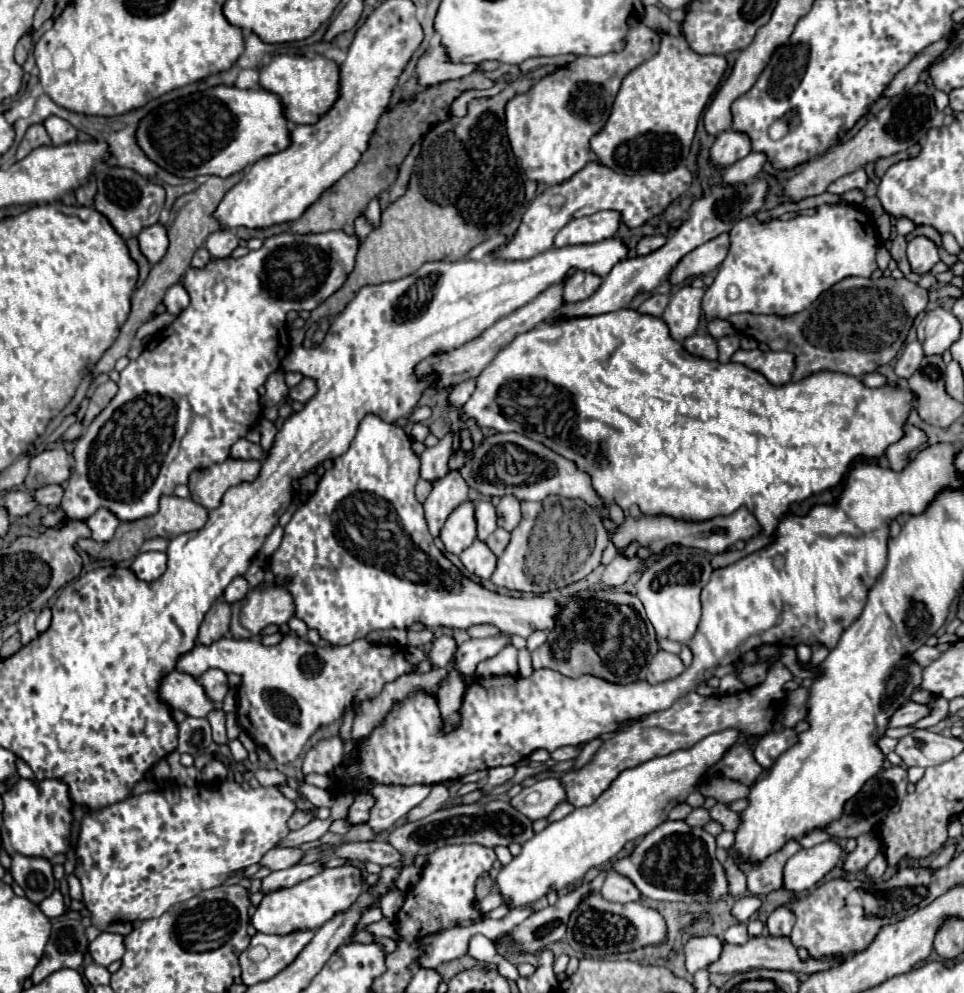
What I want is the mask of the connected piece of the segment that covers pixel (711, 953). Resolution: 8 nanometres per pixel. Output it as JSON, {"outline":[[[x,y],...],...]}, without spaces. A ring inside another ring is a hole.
{"outline":[[[715,935],[707,937],[691,937],[685,943],[685,961],[687,971],[695,973],[697,969],[707,969],[707,963],[713,963],[719,957],[721,939]]]}

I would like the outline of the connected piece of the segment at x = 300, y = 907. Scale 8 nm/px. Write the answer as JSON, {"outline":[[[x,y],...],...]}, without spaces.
{"outline":[[[345,863],[335,869],[325,869],[319,875],[301,881],[293,887],[265,893],[255,909],[255,915],[251,917],[251,925],[259,933],[275,935],[287,935],[299,929],[319,929],[323,923],[327,923],[327,919],[331,919],[339,911],[347,911],[347,907],[351,907],[351,903],[355,903],[355,899],[359,897],[361,889],[363,877],[357,867]]]}

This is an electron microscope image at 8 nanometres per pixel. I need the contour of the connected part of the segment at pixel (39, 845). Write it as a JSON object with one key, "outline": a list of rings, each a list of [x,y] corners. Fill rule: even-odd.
{"outline":[[[17,779],[15,785],[11,785],[3,793],[3,825],[1,825],[1,845],[3,849],[13,857],[15,853],[29,855],[29,857],[43,857],[53,859],[57,853],[65,853],[69,849],[69,835],[71,835],[71,823],[73,823],[73,803],[69,797],[69,787],[59,779],[43,779],[43,781],[31,781],[31,779]]]}

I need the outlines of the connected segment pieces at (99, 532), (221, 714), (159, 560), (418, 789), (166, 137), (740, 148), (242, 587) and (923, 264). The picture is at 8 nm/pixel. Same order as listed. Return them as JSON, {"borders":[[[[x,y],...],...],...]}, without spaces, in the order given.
{"borders":[[[[101,507],[101,509],[97,509],[85,523],[87,523],[89,529],[93,531],[93,539],[95,539],[95,541],[109,541],[121,521],[117,519],[117,515],[115,515],[113,511]]],[[[213,709],[209,715],[207,715],[207,721],[213,729],[213,741],[223,745],[227,743],[227,737],[225,737],[225,711],[223,709]]],[[[161,551],[139,553],[131,565],[131,571],[137,575],[137,579],[147,583],[159,579],[159,575],[163,575],[165,569],[167,569],[167,555]]],[[[369,785],[369,789],[375,797],[375,806],[371,809],[367,825],[373,829],[373,833],[391,829],[397,819],[405,817],[431,791],[429,785],[409,785],[409,787]]],[[[217,85],[191,95],[189,103],[181,97],[149,111],[137,123],[135,141],[153,163],[177,177],[229,177],[261,157],[283,151],[289,145],[289,131],[277,95],[265,89]]],[[[727,129],[721,135],[717,135],[713,147],[711,147],[711,159],[715,165],[729,167],[735,161],[743,159],[751,153],[751,139],[747,133]]],[[[235,577],[235,579],[227,585],[223,597],[225,597],[227,603],[235,603],[235,601],[245,599],[247,591],[249,591],[249,583],[247,583],[243,577]]],[[[915,237],[907,243],[907,259],[911,265],[911,271],[917,275],[923,275],[931,271],[931,267],[939,261],[937,247],[927,237]]]]}

